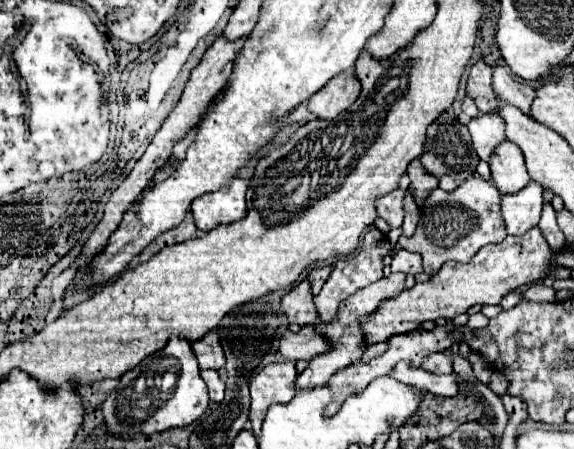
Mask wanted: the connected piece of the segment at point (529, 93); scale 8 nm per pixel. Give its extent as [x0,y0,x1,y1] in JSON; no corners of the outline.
[491,44,535,114]

